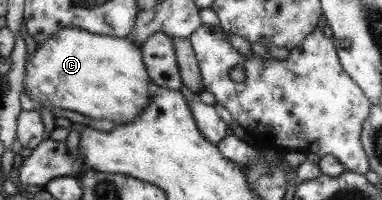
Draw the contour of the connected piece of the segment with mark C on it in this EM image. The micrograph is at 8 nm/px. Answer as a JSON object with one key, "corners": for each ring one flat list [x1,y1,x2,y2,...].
{"corners":[[63,28,37,45,30,58,25,59,23,85,29,98,57,109,69,109,89,119,105,119,115,126,129,124,150,102,149,83,142,63,140,49,129,39,91,34,79,28]]}

